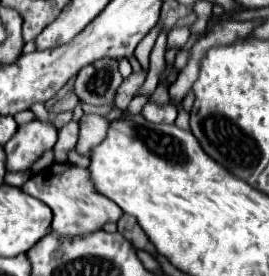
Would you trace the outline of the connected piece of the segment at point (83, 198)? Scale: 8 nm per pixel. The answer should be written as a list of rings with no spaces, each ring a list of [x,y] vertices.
[[[51,164],[49,168],[33,174],[23,186],[23,192],[29,196],[41,200],[47,204],[53,212],[53,224],[51,230],[63,236],[83,236],[87,232],[101,230],[107,222],[117,222],[121,218],[121,208],[99,194],[91,182],[91,174],[85,168],[79,168],[75,164]]]

